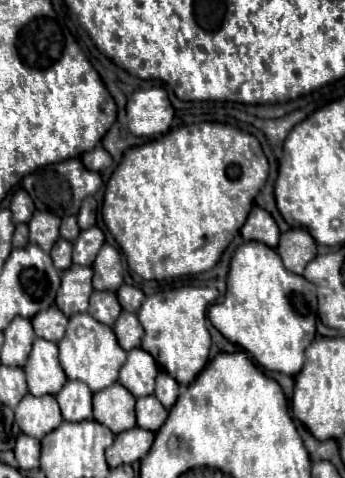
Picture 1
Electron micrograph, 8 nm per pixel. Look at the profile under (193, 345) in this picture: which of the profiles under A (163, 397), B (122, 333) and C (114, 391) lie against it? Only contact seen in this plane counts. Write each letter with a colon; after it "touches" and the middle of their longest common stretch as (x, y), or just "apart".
A: touches (172, 376)
B: touches (142, 329)
C: apart

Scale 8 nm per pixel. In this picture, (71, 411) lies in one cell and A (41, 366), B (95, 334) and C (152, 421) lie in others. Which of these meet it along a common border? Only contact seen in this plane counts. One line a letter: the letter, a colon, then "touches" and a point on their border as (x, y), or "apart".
A: touches (61, 388)
B: touches (83, 383)
C: apart

